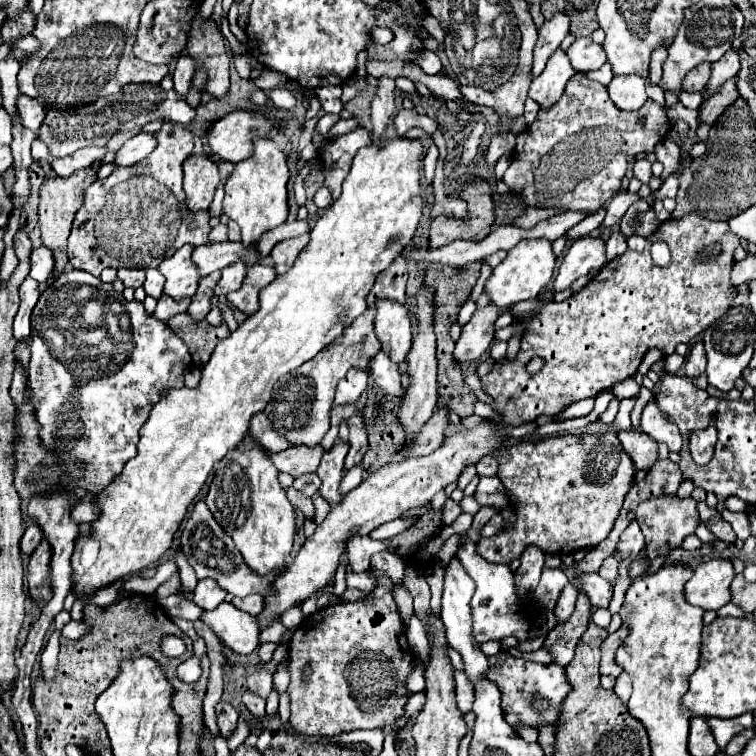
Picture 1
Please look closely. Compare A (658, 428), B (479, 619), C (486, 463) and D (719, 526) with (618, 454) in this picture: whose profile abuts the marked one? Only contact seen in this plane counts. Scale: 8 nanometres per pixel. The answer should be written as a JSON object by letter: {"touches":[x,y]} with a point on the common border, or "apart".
{"A":"apart","B":{"touches":[487,560]},"C":{"touches":[497,465]},"D":"apart"}

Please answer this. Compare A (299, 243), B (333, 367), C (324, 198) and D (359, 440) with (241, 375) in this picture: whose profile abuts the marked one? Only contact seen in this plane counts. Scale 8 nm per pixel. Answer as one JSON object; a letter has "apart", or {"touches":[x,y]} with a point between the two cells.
{"A":{"touches":[296,257]},"B":{"touches":[312,357]},"C":{"touches":[328,207]},"D":"apart"}

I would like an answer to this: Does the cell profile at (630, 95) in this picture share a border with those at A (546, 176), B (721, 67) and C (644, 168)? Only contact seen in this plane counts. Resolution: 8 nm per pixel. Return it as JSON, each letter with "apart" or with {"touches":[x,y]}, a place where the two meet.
{"A":{"touches":[620,108]},"B":"apart","C":"apart"}

